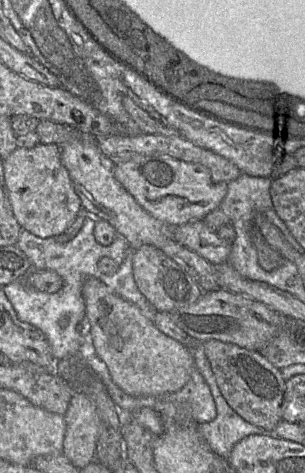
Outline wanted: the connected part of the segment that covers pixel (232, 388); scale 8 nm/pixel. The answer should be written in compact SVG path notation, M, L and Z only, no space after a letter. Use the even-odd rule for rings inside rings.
M209 340L204 343L217 385L229 406L247 422L273 431L282 420L282 403L286 381L281 370L261 352L248 350L232 343Z

